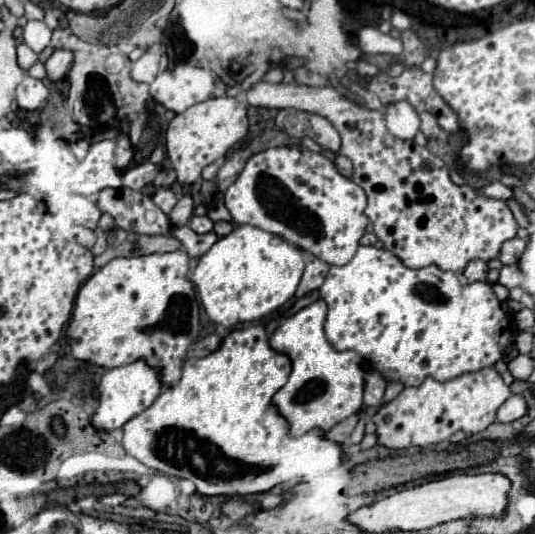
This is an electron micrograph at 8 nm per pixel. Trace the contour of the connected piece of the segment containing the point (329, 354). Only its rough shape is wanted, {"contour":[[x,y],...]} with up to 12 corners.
{"contour":[[323,299],[269,337],[291,359],[271,403],[289,435],[363,407],[363,359],[325,339]]}

